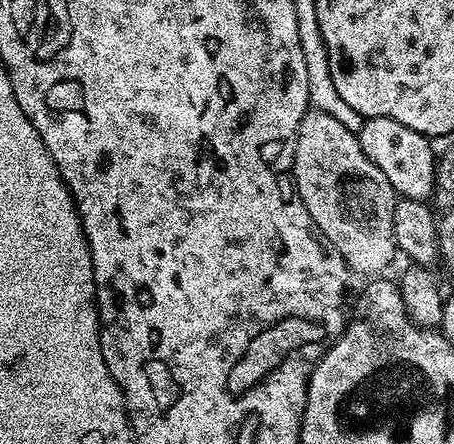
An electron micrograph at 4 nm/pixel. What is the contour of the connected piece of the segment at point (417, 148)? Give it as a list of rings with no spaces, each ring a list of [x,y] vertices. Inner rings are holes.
[[[383,117],[365,118],[362,130],[357,135],[360,147],[364,147],[364,155],[368,155],[368,159],[372,159],[380,171],[384,171],[399,198],[424,202],[433,198],[436,154],[431,138],[420,135],[420,131],[412,131],[412,127],[404,127],[404,123],[396,123],[396,119]]]

